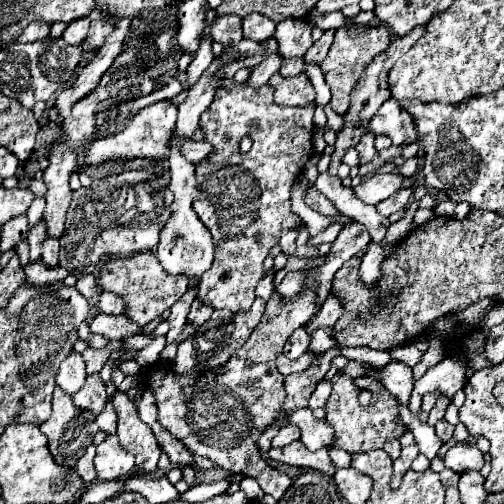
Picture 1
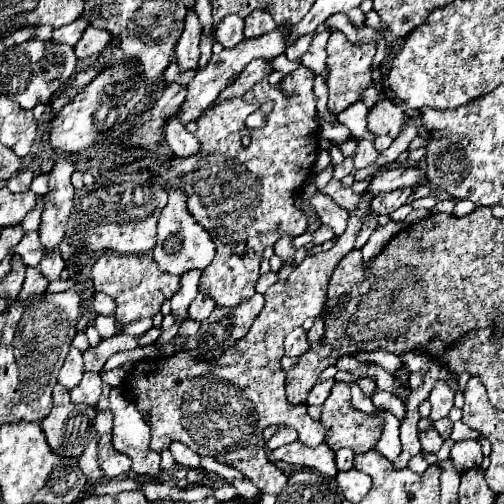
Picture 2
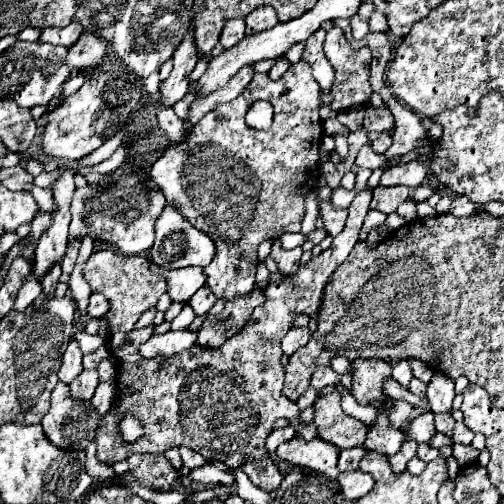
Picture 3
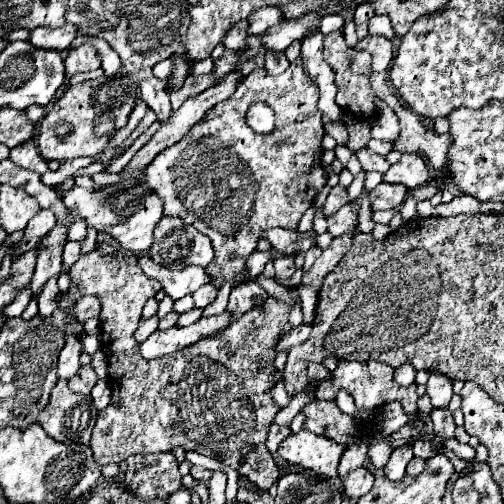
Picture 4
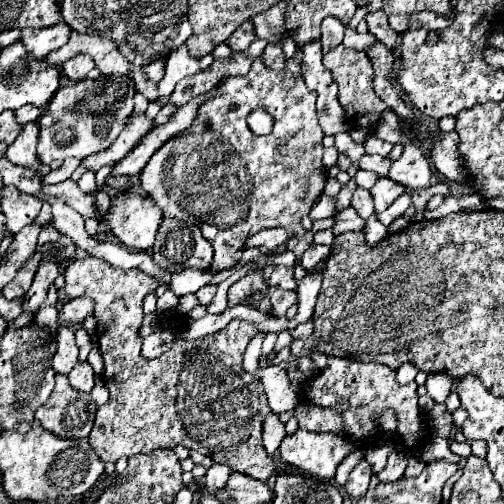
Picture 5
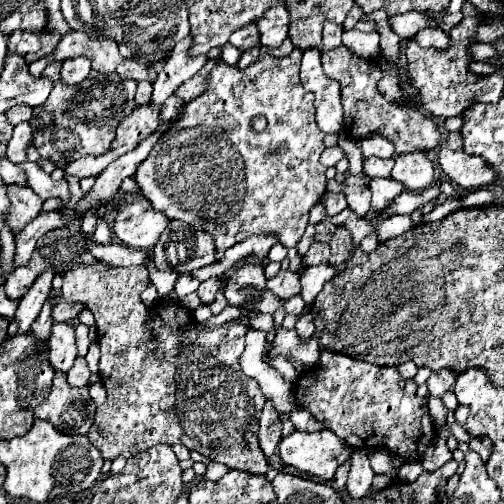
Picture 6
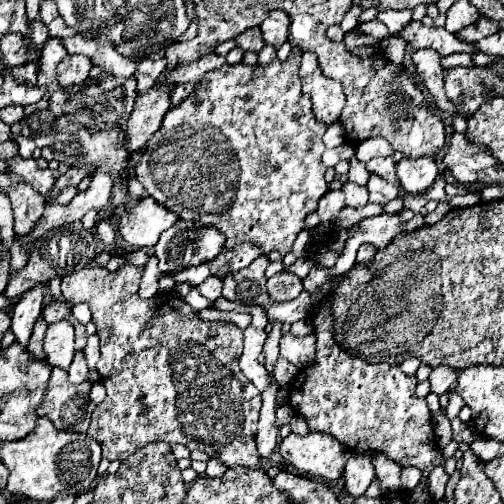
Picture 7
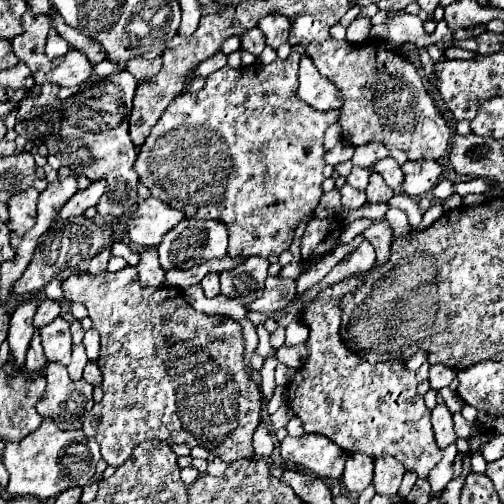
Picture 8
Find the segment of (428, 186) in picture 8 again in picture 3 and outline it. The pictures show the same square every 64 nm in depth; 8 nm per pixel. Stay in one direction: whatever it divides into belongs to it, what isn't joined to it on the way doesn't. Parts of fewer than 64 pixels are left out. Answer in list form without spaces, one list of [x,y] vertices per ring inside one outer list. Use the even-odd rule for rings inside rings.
[[[420,160],[410,162],[406,166],[392,166],[388,168],[382,178],[380,186],[408,186],[408,188],[418,188],[426,178],[426,170]]]

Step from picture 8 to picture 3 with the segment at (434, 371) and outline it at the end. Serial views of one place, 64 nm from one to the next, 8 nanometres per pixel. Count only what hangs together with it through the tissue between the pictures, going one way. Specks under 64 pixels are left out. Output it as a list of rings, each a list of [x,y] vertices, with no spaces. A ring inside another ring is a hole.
[[[434,374],[428,390],[426,390],[426,398],[430,402],[430,410],[434,414],[442,414],[442,412],[450,412],[452,410],[452,400],[454,400],[454,380],[444,376],[444,374]]]

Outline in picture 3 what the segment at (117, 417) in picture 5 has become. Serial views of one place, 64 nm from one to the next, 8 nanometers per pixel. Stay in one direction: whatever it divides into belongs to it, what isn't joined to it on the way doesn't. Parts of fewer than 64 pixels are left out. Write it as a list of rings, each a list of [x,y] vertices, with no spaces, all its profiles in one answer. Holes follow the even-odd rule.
[[[366,188],[358,192],[348,208],[350,214],[346,226],[334,238],[332,246],[310,264],[302,264],[286,282],[270,282],[264,290],[266,302],[256,308],[252,320],[244,326],[244,332],[228,340],[224,348],[216,348],[216,352],[204,352],[204,348],[192,346],[168,358],[142,358],[136,346],[126,344],[126,336],[140,318],[140,272],[150,272],[150,260],[146,256],[124,256],[108,250],[92,254],[84,266],[84,278],[92,292],[100,292],[110,300],[110,312],[106,316],[110,320],[108,344],[114,348],[112,354],[118,360],[118,400],[116,406],[104,414],[104,424],[96,434],[98,458],[104,464],[112,464],[126,460],[132,452],[164,454],[168,448],[186,446],[200,452],[204,458],[220,460],[230,468],[246,472],[252,484],[266,492],[278,490],[284,476],[274,466],[266,450],[266,438],[274,422],[278,418],[286,418],[300,438],[308,442],[318,438],[316,424],[304,426],[300,422],[300,408],[282,393],[286,370],[280,362],[280,340],[294,326],[298,314],[314,316],[318,312],[328,278],[358,242],[358,232],[370,210],[370,200],[372,190]],[[124,412],[132,412],[144,424],[146,434],[136,444],[120,444],[118,422]]]

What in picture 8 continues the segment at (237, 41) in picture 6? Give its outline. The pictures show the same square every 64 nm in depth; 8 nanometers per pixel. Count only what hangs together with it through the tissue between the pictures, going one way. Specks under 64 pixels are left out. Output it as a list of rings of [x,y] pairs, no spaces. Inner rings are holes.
[[[250,28],[242,36],[242,42],[240,42],[240,50],[248,50],[254,56],[258,56],[264,50],[264,46],[266,42],[264,42],[264,34],[260,32],[260,28]]]

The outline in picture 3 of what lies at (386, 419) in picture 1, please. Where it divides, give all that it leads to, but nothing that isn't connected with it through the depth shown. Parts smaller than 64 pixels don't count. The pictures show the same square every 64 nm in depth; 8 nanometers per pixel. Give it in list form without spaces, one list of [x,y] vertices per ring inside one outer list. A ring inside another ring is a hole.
[[[338,390],[316,400],[314,424],[318,426],[318,436],[340,450],[364,446],[370,426],[348,416],[342,410],[340,402],[342,402],[342,394]]]

